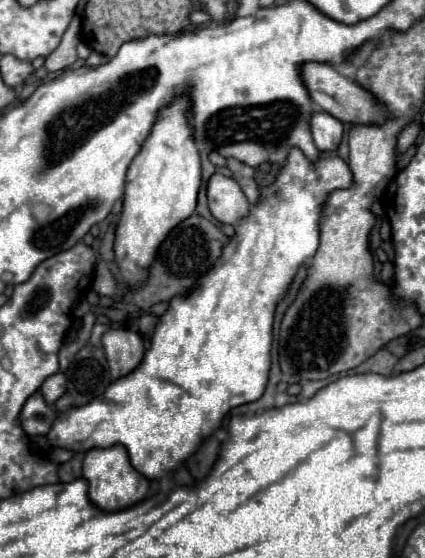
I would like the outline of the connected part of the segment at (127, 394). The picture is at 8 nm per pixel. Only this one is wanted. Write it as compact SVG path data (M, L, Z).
M292 150L292 154L288 156L288 162L284 168L280 168L278 176L276 176L276 182L268 188L262 188L262 198L256 206L252 206L250 214L240 220L236 224L236 234L230 238L228 246L224 246L224 254L220 256L220 262L216 262L216 266L204 276L200 278L200 286L196 286L196 290L188 292L186 296L180 296L180 298L172 298L170 302L170 308L166 310L166 314L160 318L160 324L156 326L156 332L154 332L154 338L152 338L152 346L150 350L146 352L142 364L128 376L112 382L104 396L92 400L90 404L86 406L80 406L80 408L72 408L68 410L66 414L58 416L56 420L56 426L52 426L50 434L54 434L54 444L56 446L62 446L62 448L72 448L72 450L90 450L90 448L110 448L110 446L124 446L128 450L128 456L130 456L130 464L146 478L154 480L154 478L162 478L162 476L170 476L176 472L178 466L182 466L202 444L204 440L220 428L224 416L240 406L240 404L250 404L254 400L258 400L262 394L264 394L264 388L266 388L266 382L268 382L268 370L270 370L270 346L272 346L272 322L274 322L274 310L276 310L276 304L278 300L286 294L296 270L300 268L300 264L308 258L312 258L312 254L318 250L318 218L320 218L320 206L324 202L324 198L332 192L332 190L338 190L338 188L350 188L354 184L354 176L348 168L348 164L340 158L326 158L326 160L318 160L316 164L310 164L304 154L300 154L300 150Z

